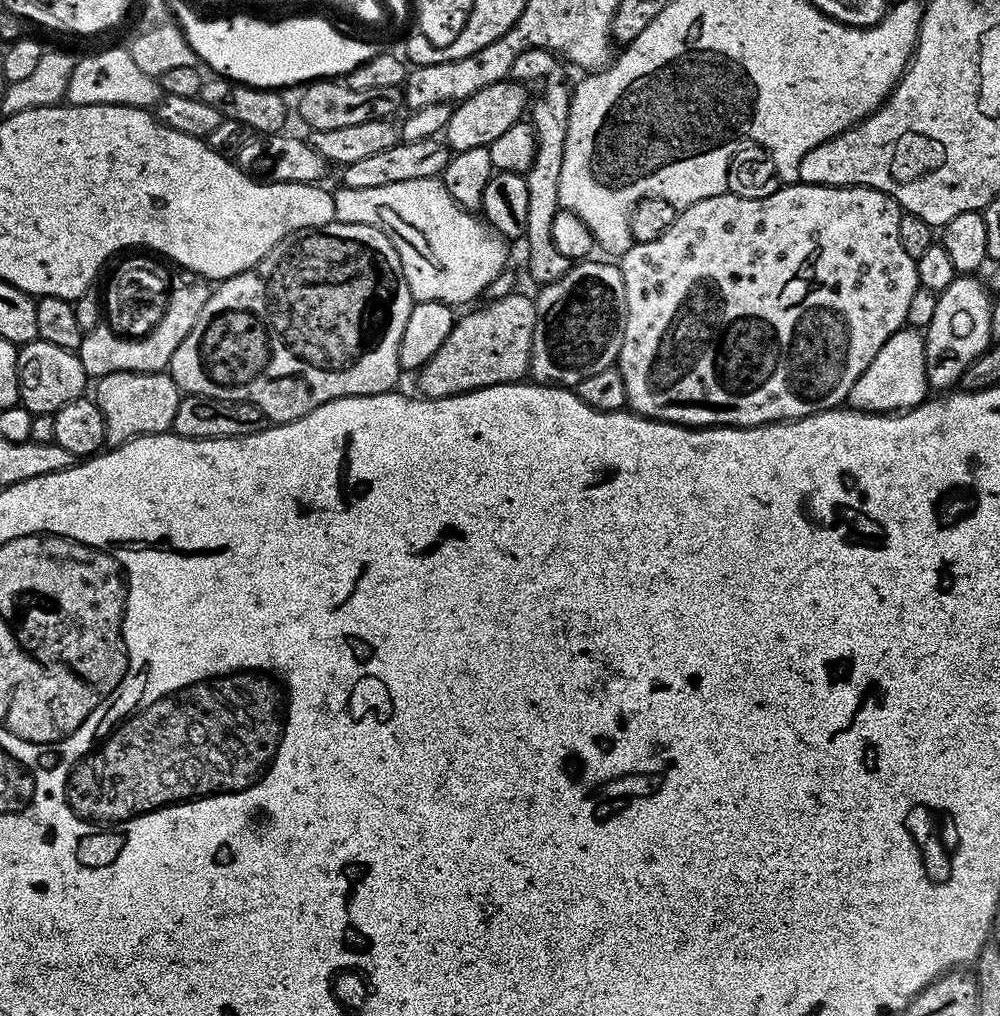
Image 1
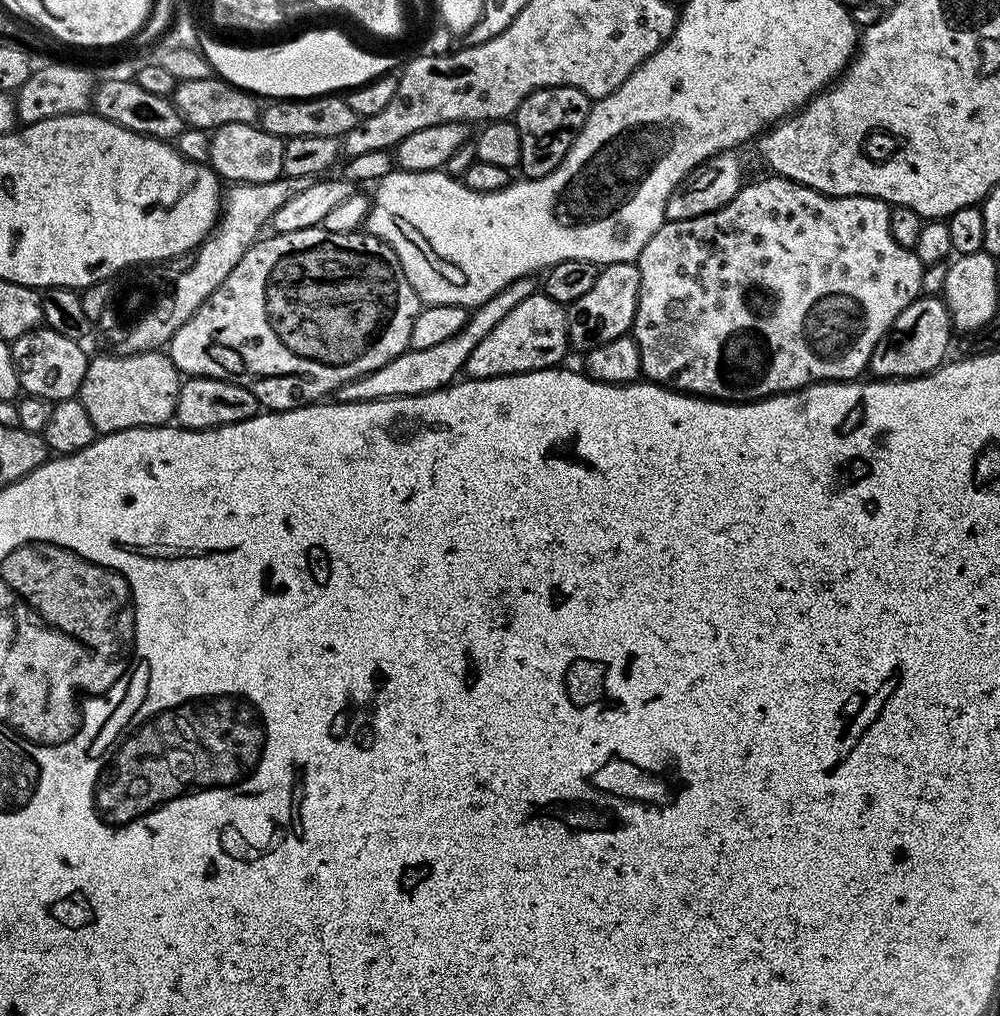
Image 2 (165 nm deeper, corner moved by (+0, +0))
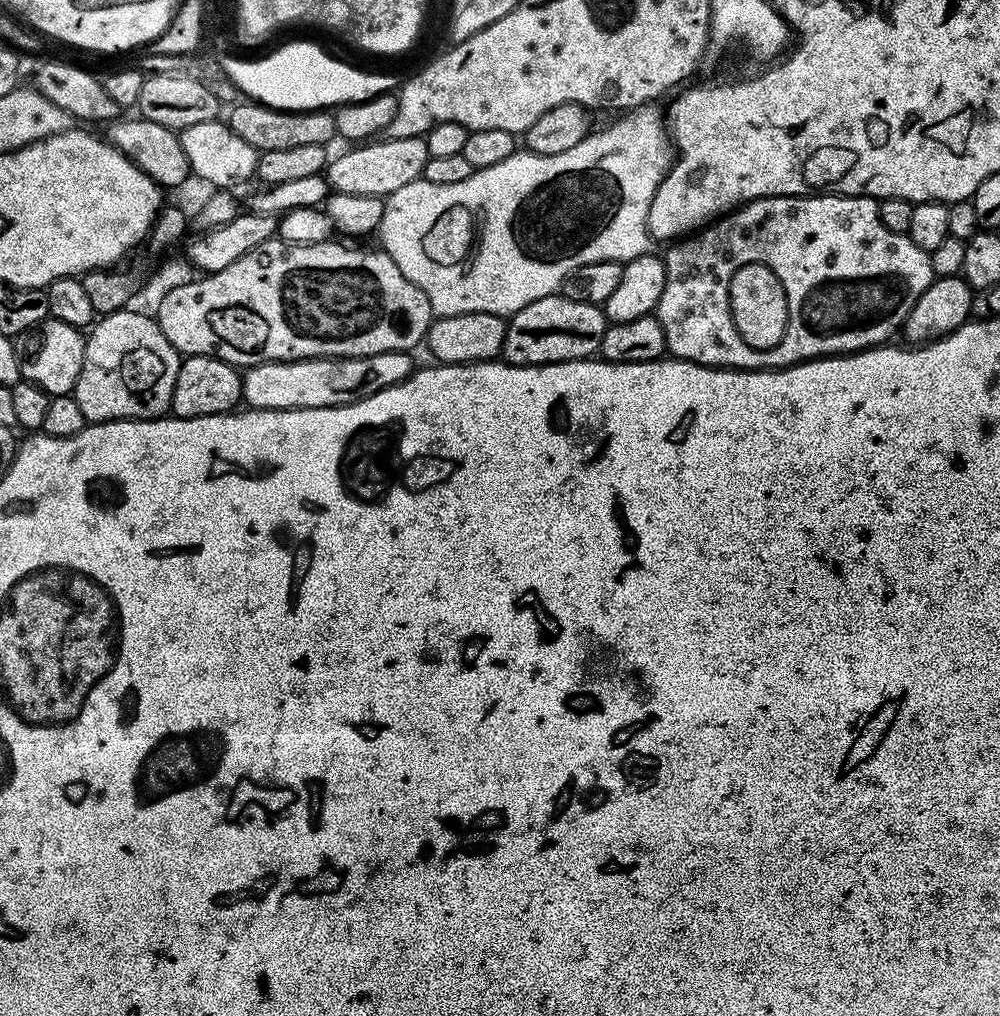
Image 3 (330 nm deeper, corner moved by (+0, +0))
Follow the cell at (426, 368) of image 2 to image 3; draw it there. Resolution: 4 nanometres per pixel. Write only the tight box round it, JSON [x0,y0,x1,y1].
[242,350,414,412]

